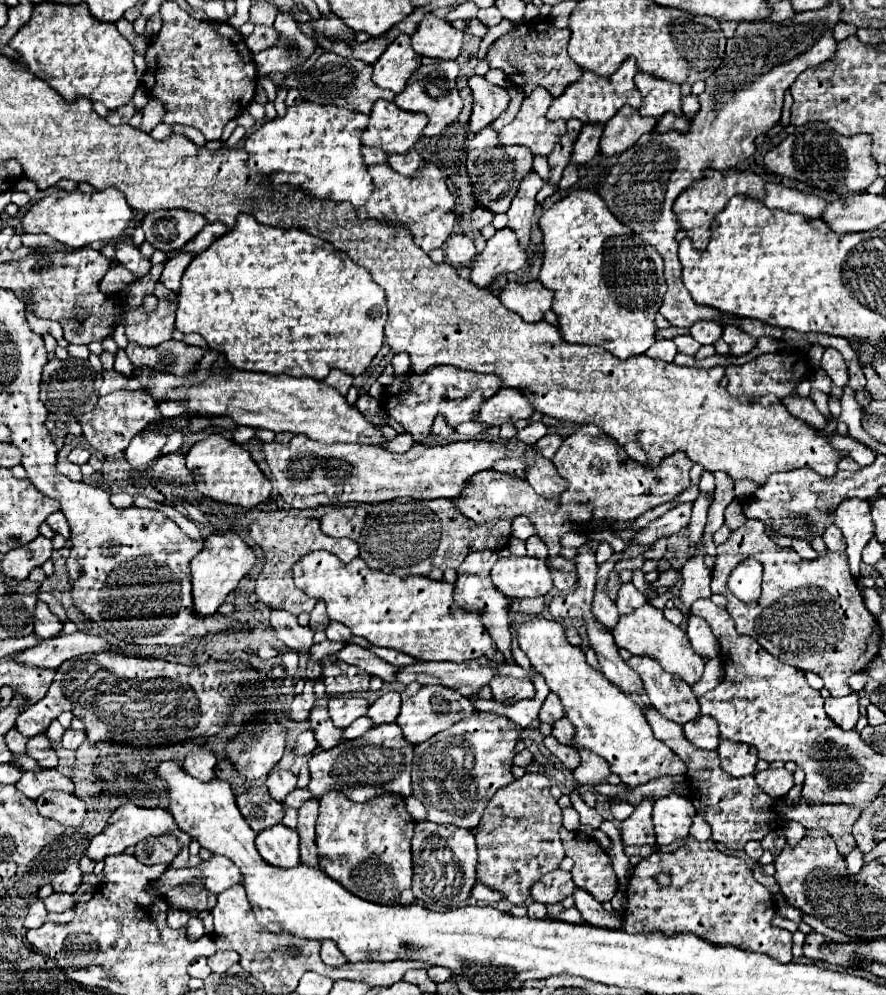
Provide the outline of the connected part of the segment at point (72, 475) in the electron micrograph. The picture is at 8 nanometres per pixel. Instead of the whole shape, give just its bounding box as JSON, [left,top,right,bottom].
[56,458,82,482]

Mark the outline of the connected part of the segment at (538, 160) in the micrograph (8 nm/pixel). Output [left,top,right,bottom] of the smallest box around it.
[533,155,550,182]

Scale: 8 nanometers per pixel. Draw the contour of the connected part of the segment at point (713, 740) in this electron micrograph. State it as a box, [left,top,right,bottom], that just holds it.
[684,716,720,750]

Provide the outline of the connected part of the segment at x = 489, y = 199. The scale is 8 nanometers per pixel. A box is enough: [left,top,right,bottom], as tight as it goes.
[466,126,532,214]

